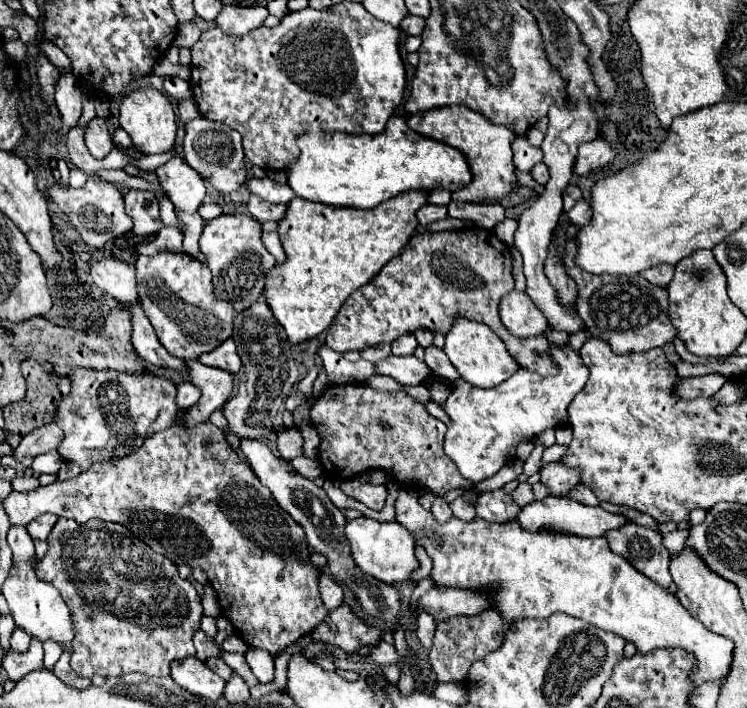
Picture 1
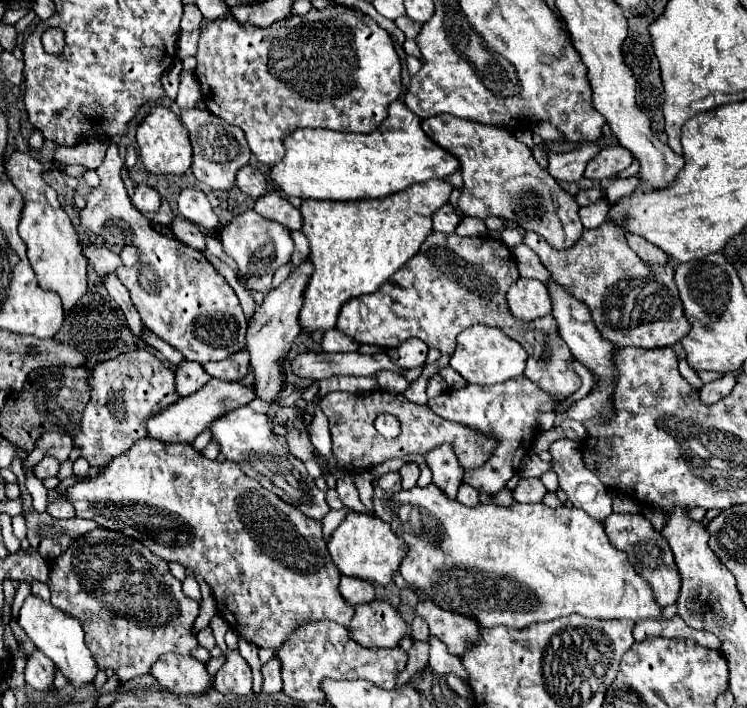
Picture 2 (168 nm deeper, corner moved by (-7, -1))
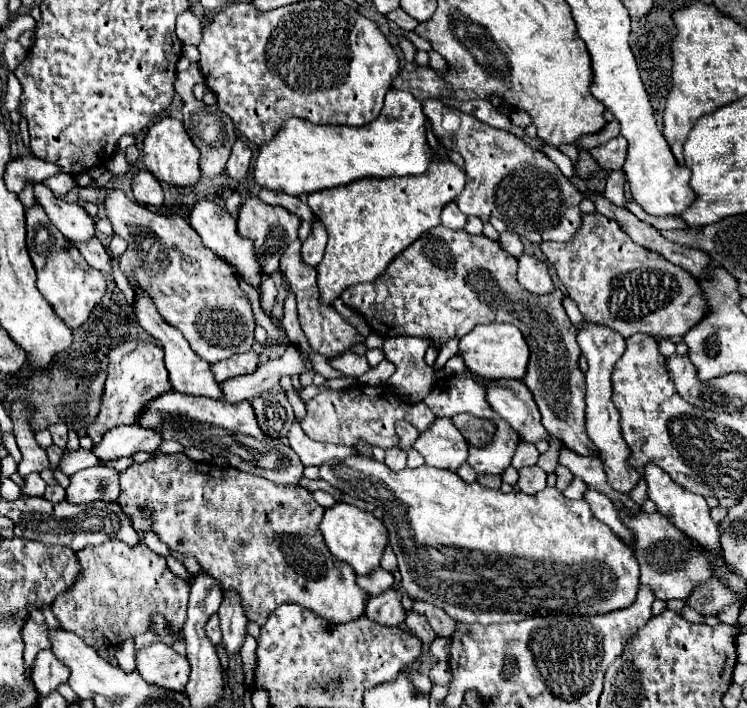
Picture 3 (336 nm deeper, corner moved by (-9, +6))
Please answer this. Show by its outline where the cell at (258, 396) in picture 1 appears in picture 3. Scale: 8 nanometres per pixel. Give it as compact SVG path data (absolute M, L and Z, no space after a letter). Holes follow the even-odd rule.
M316 220L312 224L312 234L302 244L302 262L306 266L318 266L324 256L324 248L326 248L326 232L324 226Z

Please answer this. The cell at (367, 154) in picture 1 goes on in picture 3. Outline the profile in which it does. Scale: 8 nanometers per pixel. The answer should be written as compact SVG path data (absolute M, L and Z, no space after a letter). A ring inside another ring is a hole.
M392 88L386 94L384 108L380 116L366 126L318 126L308 120L288 118L280 128L276 138L268 144L260 146L260 154L254 162L254 180L262 188L270 188L276 192L286 192L290 196L312 194L326 188L336 188L350 184L362 178L392 178L392 176L420 176L424 174L432 160L436 160L428 138L426 138L426 116L422 112L422 104L406 90Z

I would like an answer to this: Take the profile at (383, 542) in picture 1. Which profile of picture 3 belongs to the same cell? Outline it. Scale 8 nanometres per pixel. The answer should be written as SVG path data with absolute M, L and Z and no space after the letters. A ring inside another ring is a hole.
M344 502L334 504L332 508L328 508L324 512L324 518L320 522L320 532L322 532L324 542L330 548L330 552L338 560L348 562L356 574L364 576L364 574L370 574L376 568L380 568L380 558L388 544L388 530L384 528L382 520L378 520L372 512L364 512L356 506L344 504Z

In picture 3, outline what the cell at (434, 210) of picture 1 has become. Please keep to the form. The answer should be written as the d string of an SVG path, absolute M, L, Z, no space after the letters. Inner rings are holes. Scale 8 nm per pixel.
M450 202L450 204L444 206L440 218L442 218L442 226L452 228L452 230L462 230L464 224L466 224L466 216L458 210L458 206L454 202Z

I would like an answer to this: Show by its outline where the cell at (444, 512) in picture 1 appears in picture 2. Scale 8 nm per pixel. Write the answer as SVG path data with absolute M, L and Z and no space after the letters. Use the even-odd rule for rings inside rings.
M444 443L440 447L430 449L424 455L424 459L428 469L432 471L432 483L436 483L450 499L454 499L464 475L464 469L456 459L454 449L448 443Z

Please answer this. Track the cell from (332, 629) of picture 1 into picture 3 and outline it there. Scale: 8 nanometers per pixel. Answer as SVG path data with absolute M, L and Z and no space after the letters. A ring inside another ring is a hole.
M390 588L380 596L372 596L366 602L364 616L372 622L378 622L382 626L398 626L406 620L406 610L400 604L400 592Z

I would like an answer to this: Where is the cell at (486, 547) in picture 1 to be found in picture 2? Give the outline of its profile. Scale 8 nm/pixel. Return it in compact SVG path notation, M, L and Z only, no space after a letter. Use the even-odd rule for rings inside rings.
M374 481L372 505L374 505L376 517L390 523L390 529L394 531L394 535L404 539L406 545L408 545L408 553L402 559L400 569L398 569L400 575L404 577L404 581L408 583L408 589L414 591L414 593L418 593L418 591L426 593L438 607L442 607L446 611L454 611L454 613L476 619L482 629L496 627L496 625L522 629L522 627L528 627L528 625L538 623L538 621L550 621L550 619L558 619L558 617L572 615L572 613L578 613L578 615L590 617L590 619L632 619L632 621L658 619L660 617L662 609L656 605L652 589L640 579L640 575L636 575L634 567L626 559L626 553L612 547L612 543L608 541L608 535L604 533L604 525L596 519L590 519L582 509L576 509L576 507L552 509L552 507L546 507L544 503L536 503L536 505L514 503L510 507L502 507L502 505L494 505L494 503L480 503L478 507L462 507L462 503L458 503L456 499L446 499L446 495L434 483L430 483L426 487L416 485L408 491L402 489L398 495L392 495L392 499L390 499L390 495L386 495L386 491L376 487L376 481Z

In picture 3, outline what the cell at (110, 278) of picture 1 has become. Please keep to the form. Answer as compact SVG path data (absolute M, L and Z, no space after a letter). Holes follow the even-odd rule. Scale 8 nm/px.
M44 184L34 186L36 202L40 202L52 220L52 224L68 238L78 242L88 242L94 238L94 220L88 216L88 212L78 204L68 204L64 200L58 200L50 188Z

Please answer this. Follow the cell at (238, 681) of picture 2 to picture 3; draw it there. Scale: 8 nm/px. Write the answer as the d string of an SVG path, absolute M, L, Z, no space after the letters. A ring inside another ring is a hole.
M226 592L222 606L218 610L220 616L220 630L222 630L222 644L226 646L228 654L238 656L244 638L246 638L246 616L240 608L240 598L236 592Z

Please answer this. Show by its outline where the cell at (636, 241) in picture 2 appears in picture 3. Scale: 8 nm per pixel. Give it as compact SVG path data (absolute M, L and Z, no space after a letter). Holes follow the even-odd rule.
M610 172L608 180L606 180L606 190L604 190L604 196L616 204L618 208L626 208L626 198L624 198L624 172Z

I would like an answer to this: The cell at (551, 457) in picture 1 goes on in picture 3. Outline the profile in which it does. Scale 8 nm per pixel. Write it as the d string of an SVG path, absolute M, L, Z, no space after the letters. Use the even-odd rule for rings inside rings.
M520 442L518 444L518 450L512 458L512 466L518 470L518 468L524 468L524 466L534 466L538 462L538 456L540 452L536 450L534 444L528 444L528 442Z

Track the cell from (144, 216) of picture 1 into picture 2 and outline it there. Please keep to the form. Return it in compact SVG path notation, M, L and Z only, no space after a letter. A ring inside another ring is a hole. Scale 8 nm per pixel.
M140 183L140 185L136 187L136 193L134 193L134 197L132 197L132 203L134 203L134 207L136 207L138 211L156 213L156 211L160 209L160 205L162 205L162 199L160 199L160 195L158 195L158 191L156 191L154 187Z

